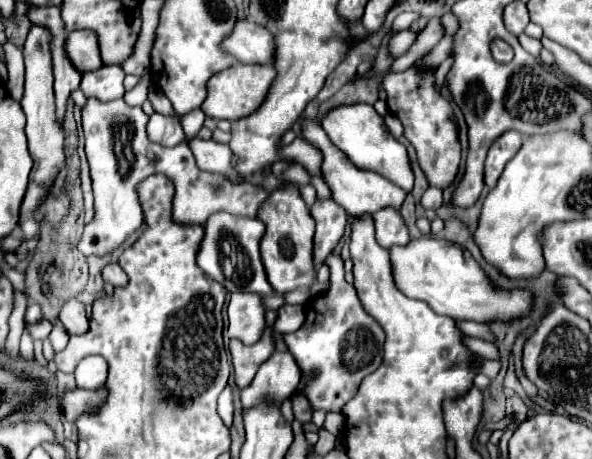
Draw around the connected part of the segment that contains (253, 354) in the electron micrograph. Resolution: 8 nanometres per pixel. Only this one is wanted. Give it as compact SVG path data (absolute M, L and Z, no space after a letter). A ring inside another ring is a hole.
M267 326L263 330L263 336L251 346L233 338L229 344L229 350L233 356L233 366L235 366L235 382L239 388L245 388L245 384L253 380L261 362L265 362L275 352L275 332L271 326Z

